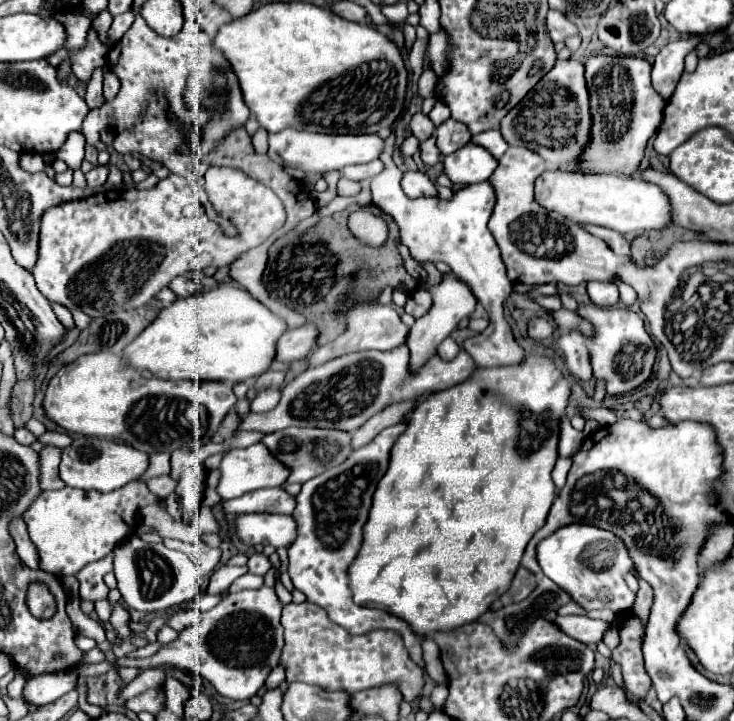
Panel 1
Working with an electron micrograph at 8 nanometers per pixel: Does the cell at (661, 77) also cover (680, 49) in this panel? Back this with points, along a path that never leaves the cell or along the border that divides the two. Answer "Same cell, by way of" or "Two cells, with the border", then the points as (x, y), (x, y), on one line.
Same cell, by way of (670, 63)

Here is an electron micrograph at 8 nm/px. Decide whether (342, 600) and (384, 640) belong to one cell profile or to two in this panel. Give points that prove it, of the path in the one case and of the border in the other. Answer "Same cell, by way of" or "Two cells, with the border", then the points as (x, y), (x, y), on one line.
Two cells, with the border (340, 625), (345, 627), (350, 633), (358, 635), (365, 635), (367, 632), (380, 629), (394, 630), (402, 636), (404, 644)

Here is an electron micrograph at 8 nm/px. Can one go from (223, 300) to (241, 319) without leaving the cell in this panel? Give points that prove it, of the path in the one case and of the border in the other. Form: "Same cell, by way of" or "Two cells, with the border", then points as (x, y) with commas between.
Same cell, by way of (233, 309)

